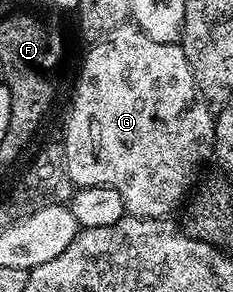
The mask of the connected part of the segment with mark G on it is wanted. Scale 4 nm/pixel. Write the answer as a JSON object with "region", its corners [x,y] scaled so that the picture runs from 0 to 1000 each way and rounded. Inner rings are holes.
{"region":[[[536,79],[489,92],[489,106],[455,116],[438,137],[391,144],[373,164],[378,185],[365,188],[361,212],[343,223],[343,267],[330,271],[326,308],[309,318],[309,377],[296,380],[292,418],[275,428],[275,503],[266,503],[275,582],[292,589],[313,637],[489,640],[489,654],[524,668],[536,719],[571,743],[717,747],[755,712],[751,729],[777,712],[781,692],[828,644],[824,616],[837,613],[841,589],[871,572],[888,538],[897,548],[914,534],[910,486],[927,432],[914,377],[893,349],[845,318],[815,216],[798,216],[790,168],[764,147],[678,147],[644,134],[644,120],[614,113],[579,79]]]}

